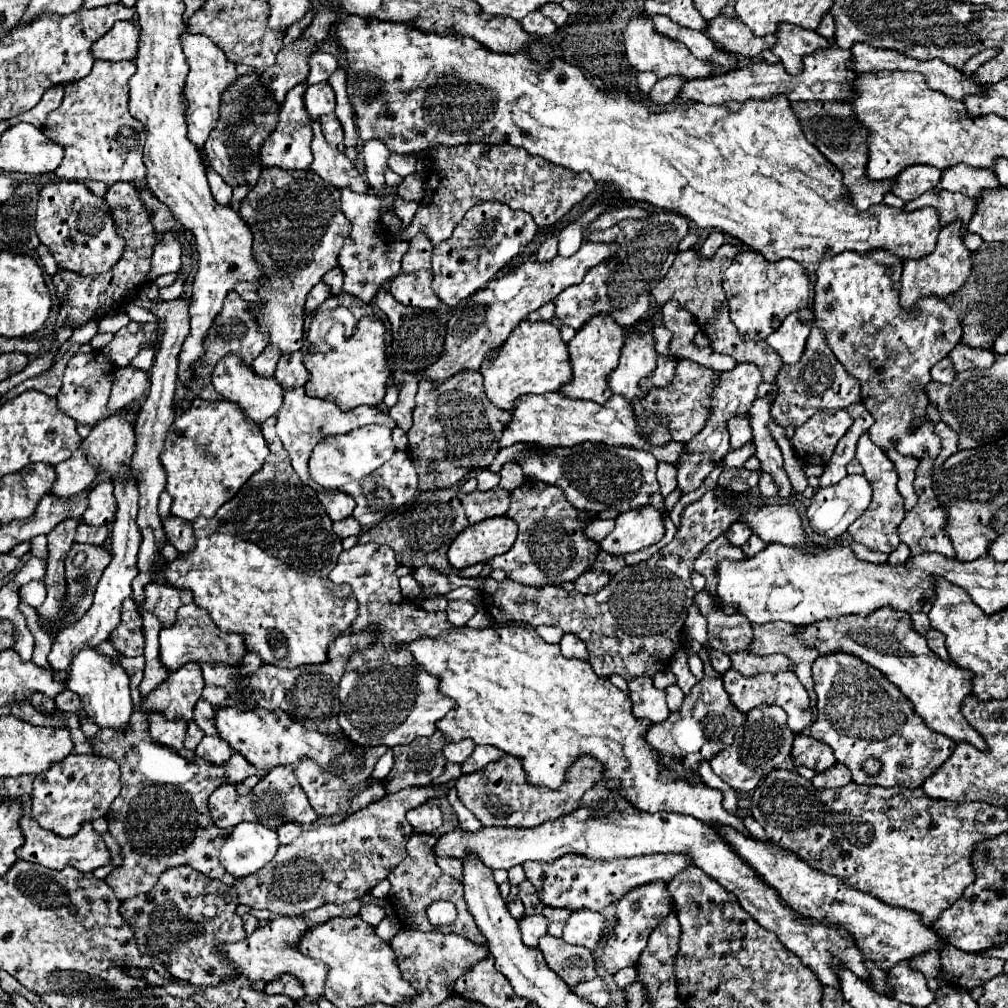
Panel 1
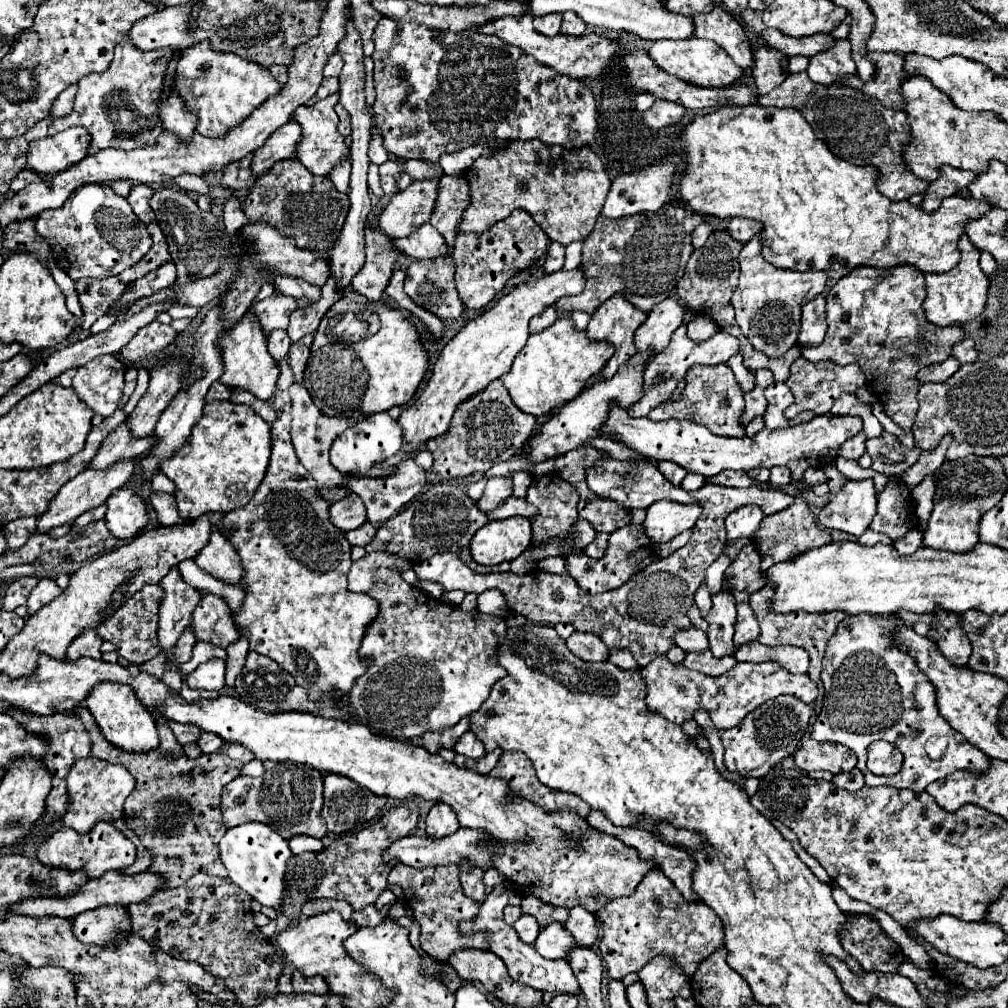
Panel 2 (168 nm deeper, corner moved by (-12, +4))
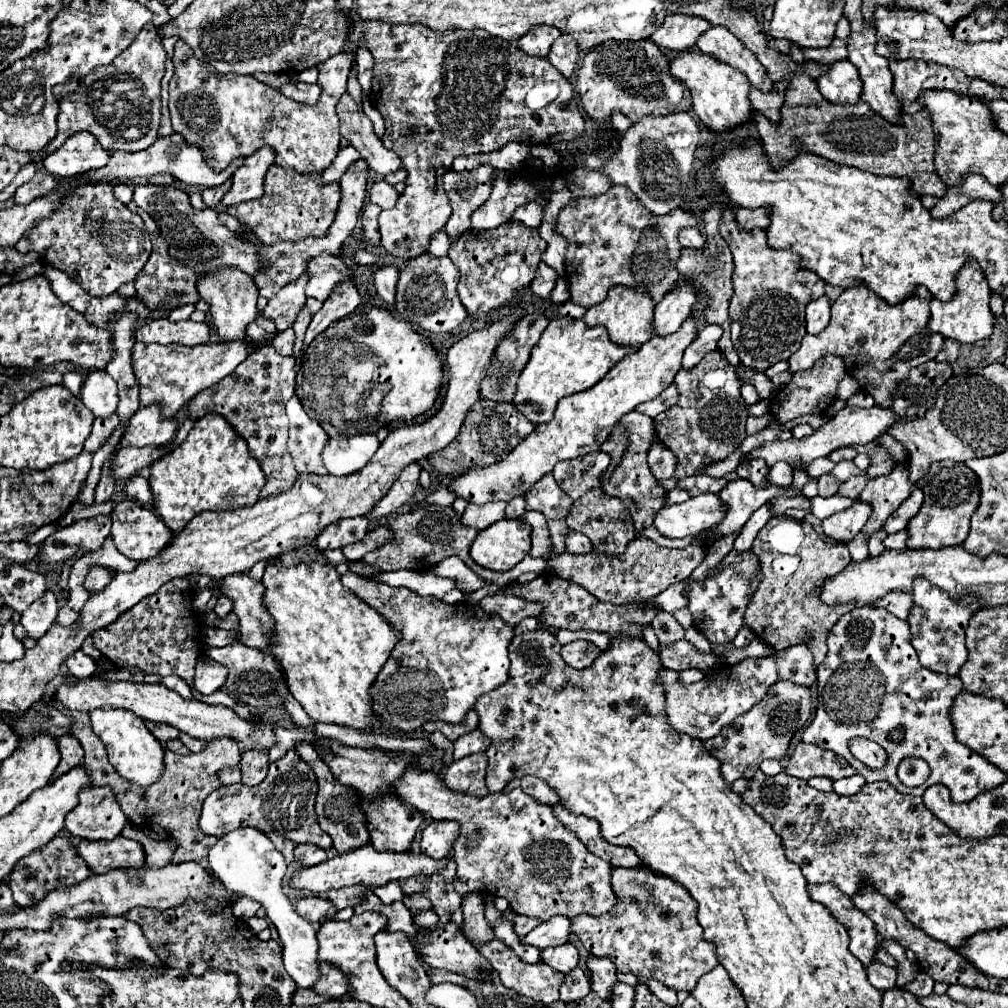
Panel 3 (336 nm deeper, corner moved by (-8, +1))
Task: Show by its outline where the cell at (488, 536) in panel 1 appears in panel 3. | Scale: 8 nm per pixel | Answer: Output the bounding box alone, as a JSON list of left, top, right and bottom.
[471,520,531,570]

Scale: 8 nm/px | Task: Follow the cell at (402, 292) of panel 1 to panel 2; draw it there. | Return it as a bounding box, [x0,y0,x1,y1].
[405,257,465,319]

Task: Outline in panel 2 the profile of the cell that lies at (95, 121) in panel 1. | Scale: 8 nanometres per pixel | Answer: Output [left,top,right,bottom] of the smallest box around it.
[49,37,169,153]

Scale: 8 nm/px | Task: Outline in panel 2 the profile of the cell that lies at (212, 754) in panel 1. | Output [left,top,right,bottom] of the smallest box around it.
[197,733,225,753]

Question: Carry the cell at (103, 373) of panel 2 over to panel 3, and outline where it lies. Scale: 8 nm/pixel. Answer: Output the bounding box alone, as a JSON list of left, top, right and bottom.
[79,370,119,416]

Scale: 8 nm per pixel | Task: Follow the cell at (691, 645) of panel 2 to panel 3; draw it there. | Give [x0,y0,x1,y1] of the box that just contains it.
[651,612,685,646]

